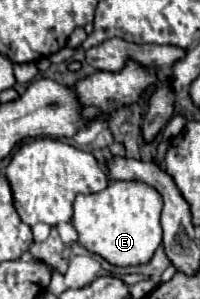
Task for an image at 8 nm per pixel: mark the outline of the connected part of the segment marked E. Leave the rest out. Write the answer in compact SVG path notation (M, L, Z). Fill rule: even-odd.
M112 182L102 192L78 194L74 200L72 226L78 232L78 242L92 254L102 256L114 266L146 264L162 244L160 226L162 198L144 182Z

